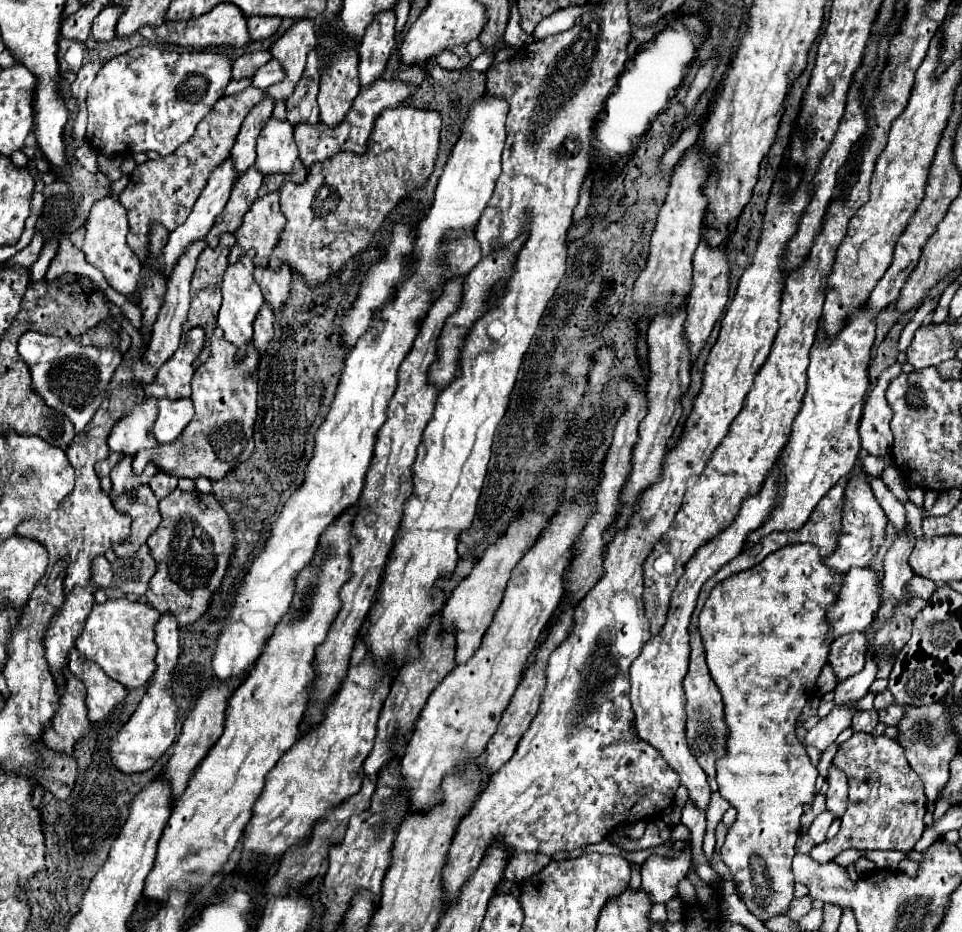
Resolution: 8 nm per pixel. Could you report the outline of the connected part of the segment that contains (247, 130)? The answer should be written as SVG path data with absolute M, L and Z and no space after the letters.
M265 96L245 118L239 134L237 134L237 142L231 150L231 158L235 162L235 170L237 174L243 174L253 162L255 162L255 142L257 136L261 132L261 128L265 126L265 122L271 118L273 114L273 106L275 100Z

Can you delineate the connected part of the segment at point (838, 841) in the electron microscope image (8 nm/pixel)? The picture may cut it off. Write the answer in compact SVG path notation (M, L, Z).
M855 732L847 742L839 746L833 762L847 774L849 780L847 810L839 818L839 834L829 842L817 844L811 850L811 858L825 864L847 848L901 852L913 850L925 828L923 816L927 798L923 794L919 776L911 772L905 760L905 750L895 742L895 738Z

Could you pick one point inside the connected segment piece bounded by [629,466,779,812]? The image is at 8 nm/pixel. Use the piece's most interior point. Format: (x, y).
(656, 694)

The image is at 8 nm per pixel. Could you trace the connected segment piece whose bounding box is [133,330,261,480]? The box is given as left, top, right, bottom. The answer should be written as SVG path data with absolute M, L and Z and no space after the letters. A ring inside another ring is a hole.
M215 330L211 336L211 354L207 362L203 362L195 376L193 376L193 392L191 400L195 406L195 416L187 424L187 430L181 432L181 436L175 442L169 444L159 444L153 450L139 450L133 458L133 472L141 474L147 462L155 462L155 466L167 474L173 474L177 478L191 478L195 480L197 476L205 476L209 480L221 480L229 470L233 470L239 462L241 456L249 458L253 452L253 424L257 418L257 364L259 364L259 350L253 346L253 342L247 346L247 354L243 360L235 362L235 346L223 338L223 332Z

